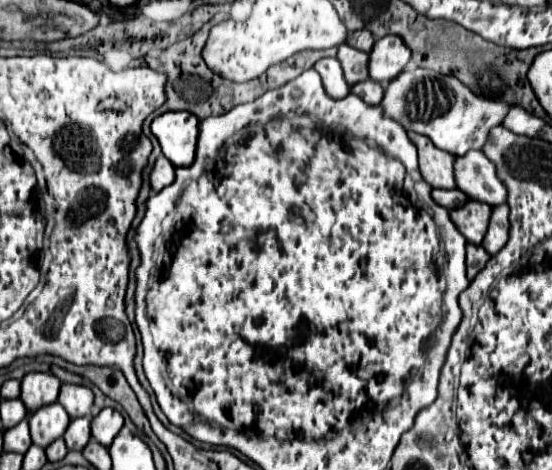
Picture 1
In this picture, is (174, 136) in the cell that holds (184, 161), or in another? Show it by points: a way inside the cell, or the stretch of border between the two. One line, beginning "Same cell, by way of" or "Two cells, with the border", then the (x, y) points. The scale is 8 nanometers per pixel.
Same cell, by way of (178, 149)

